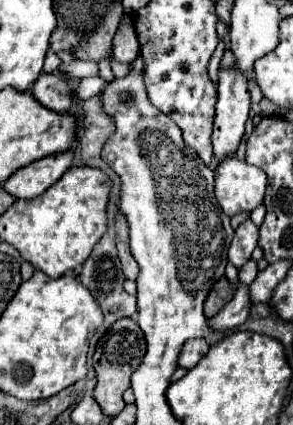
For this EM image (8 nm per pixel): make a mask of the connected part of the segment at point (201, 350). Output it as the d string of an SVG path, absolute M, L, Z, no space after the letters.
M187 339L187 343L183 343L181 351L179 351L179 367L183 369L191 369L195 367L195 363L199 363L199 359L209 351L209 343L205 339Z

